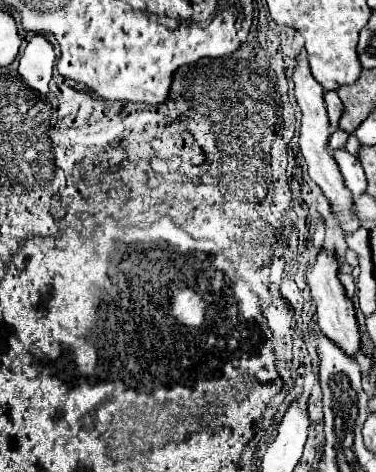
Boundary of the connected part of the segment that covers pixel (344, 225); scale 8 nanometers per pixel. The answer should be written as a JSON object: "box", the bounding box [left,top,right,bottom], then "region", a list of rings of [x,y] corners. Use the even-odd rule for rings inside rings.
{"box":[294,49,360,235],"region":[[[302,49],[298,55],[298,65],[294,69],[294,85],[296,85],[296,101],[302,109],[302,125],[300,125],[300,151],[308,163],[308,173],[310,179],[322,189],[322,193],[326,195],[328,203],[332,205],[332,213],[336,215],[340,229],[344,231],[344,235],[356,233],[360,229],[360,219],[354,213],[354,201],[352,201],[352,193],[350,189],[344,185],[344,179],[338,171],[338,165],[332,157],[332,151],[328,147],[328,139],[330,139],[330,125],[328,125],[328,113],[326,113],[326,105],[324,105],[324,91],[320,87],[320,83],[312,77],[310,73],[310,63],[306,59],[306,51]]]}

